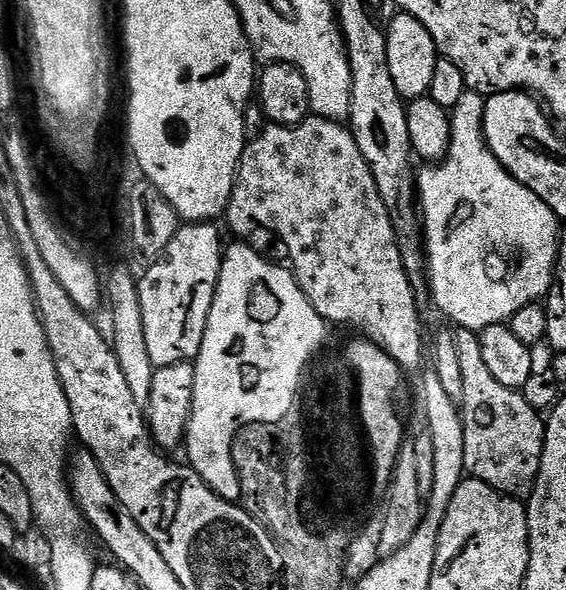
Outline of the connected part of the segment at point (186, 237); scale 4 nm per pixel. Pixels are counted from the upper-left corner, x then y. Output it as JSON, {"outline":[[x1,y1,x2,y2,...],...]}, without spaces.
{"outline":[[188,222,166,244,159,258,139,279,142,304,142,328,146,328,146,349,156,366,192,362,202,348,206,320,214,304,216,285,225,247,220,246,219,225,212,222]]}

